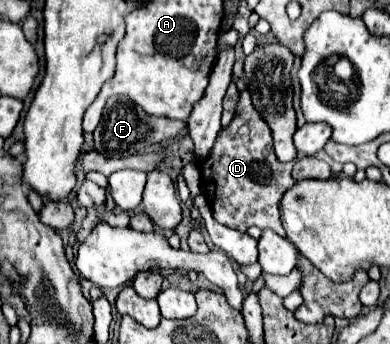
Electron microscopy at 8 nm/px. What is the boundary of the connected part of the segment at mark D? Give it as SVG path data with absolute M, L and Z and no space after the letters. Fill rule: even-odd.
M247 90L239 96L233 122L229 124L229 128L219 132L213 150L199 166L203 174L203 190L207 192L213 218L219 224L239 232L245 232L249 226L257 226L261 230L271 228L279 236L285 236L277 204L283 192L295 182L291 176L291 164L277 160L273 152L271 130L267 128L259 112L255 112Z

